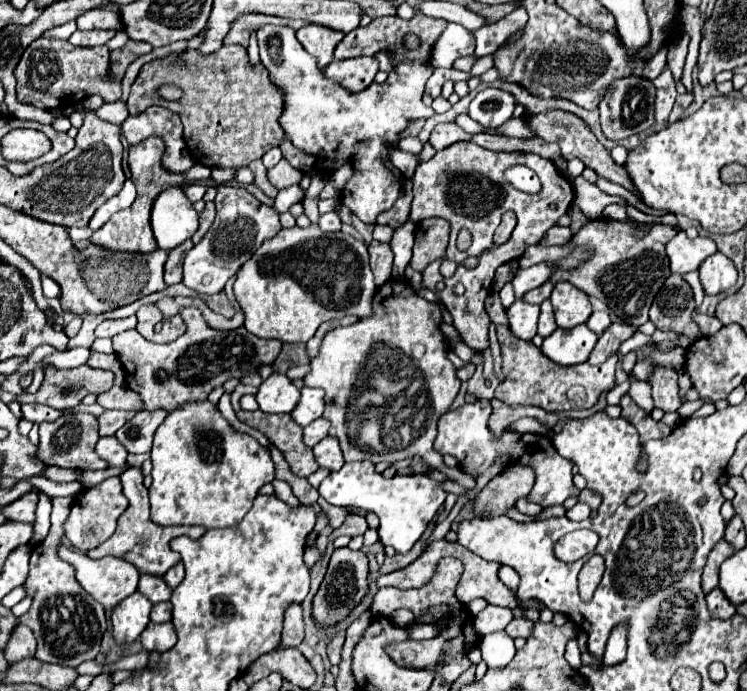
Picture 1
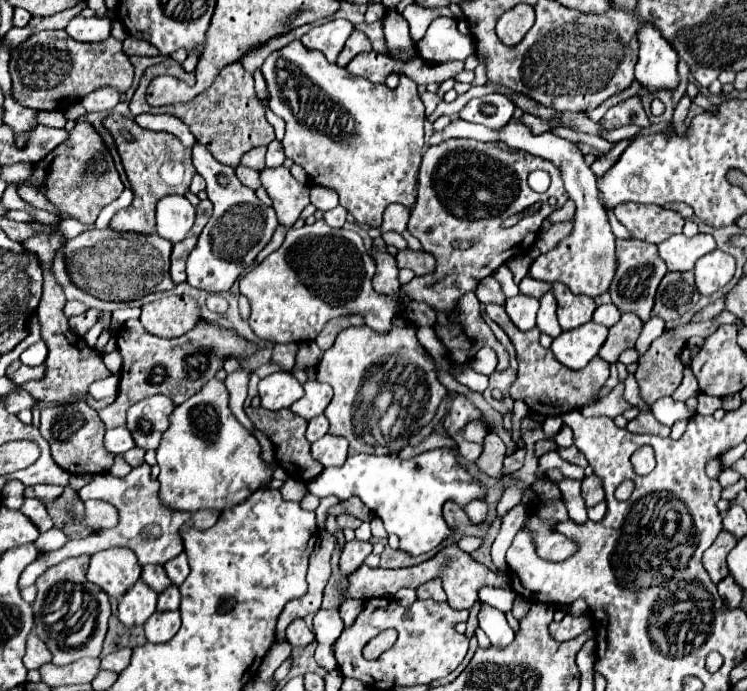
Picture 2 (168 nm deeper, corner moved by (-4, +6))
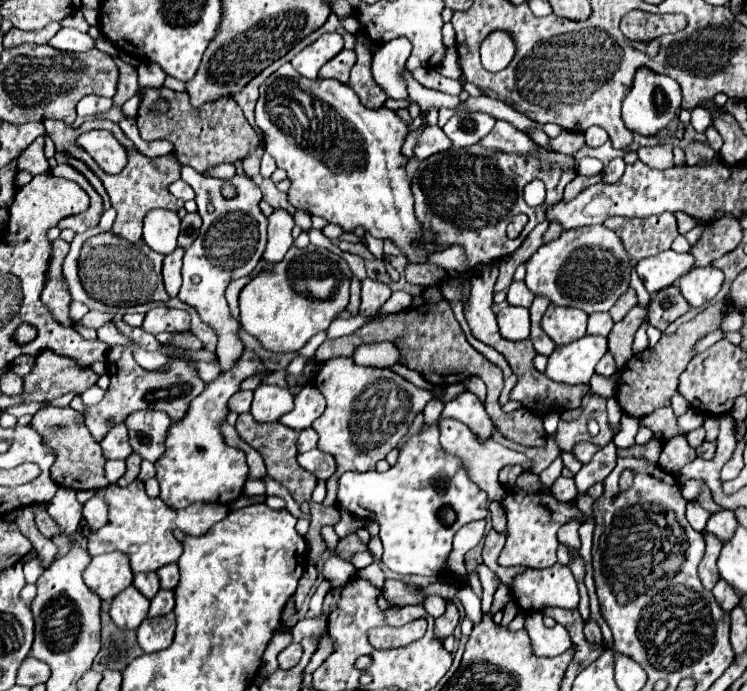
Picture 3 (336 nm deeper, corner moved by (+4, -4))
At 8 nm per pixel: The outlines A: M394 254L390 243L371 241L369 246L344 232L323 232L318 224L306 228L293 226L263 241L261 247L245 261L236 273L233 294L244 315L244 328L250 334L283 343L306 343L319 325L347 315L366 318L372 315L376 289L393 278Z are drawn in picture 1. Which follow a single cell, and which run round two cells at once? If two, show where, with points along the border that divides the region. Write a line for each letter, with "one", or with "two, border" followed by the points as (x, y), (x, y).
A: two, border (368, 246), (369, 267), (372, 271), (376, 287)

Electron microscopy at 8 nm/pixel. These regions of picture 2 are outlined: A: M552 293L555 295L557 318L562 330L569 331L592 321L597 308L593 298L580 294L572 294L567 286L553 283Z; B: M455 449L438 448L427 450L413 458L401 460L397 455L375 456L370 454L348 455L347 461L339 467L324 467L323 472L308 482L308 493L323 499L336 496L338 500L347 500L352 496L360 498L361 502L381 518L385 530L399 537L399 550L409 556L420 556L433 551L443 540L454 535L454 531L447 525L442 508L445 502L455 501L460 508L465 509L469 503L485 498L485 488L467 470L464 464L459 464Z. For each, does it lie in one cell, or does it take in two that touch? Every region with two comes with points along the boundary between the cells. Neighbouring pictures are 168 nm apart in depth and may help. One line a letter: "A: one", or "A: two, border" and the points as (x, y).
A: one
B: one

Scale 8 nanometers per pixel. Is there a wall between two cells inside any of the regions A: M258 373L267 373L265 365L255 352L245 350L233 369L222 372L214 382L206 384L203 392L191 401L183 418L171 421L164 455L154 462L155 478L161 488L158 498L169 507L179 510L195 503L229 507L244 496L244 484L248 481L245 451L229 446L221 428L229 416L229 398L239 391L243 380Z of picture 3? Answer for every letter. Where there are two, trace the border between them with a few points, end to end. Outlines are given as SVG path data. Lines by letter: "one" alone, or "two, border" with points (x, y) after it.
A: one

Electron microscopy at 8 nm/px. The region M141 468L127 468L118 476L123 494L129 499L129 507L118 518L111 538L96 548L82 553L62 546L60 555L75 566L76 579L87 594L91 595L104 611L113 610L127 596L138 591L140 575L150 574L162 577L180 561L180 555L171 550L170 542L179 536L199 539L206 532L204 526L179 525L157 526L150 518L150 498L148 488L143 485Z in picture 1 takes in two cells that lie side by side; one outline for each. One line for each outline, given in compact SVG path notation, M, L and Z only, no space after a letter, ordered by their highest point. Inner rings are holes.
M127 468L118 476L121 481L123 494L129 499L129 507L118 518L116 529L111 538L96 548L89 550L86 556L92 559L100 559L105 556L115 556L127 560L139 570L140 575L150 574L162 577L169 569L180 561L180 555L171 550L170 542L179 536L187 536L191 539L199 539L206 532L204 526L179 525L179 526L157 526L150 518L150 498L148 488L143 485L143 474L141 468Z
M62 546L60 549L60 555L63 559L66 559L66 561L69 561L75 566L77 582L79 582L79 585L83 587L83 590L87 594L91 595L98 604L101 604L104 611L112 611L127 596L138 591L140 580L139 570L133 564L127 562L127 560L115 556L92 559L86 556L86 553L74 549L67 549L65 546Z

